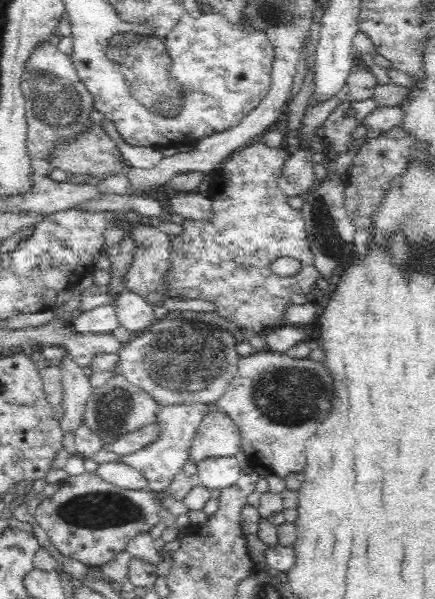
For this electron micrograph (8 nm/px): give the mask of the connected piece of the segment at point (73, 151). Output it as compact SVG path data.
M94 123L73 143L56 144L52 155L47 159L53 169L62 169L68 173L82 173L89 175L90 181L106 179L109 175L123 172L128 174L131 166L127 164L121 152L117 150L115 142L107 135L106 131Z

